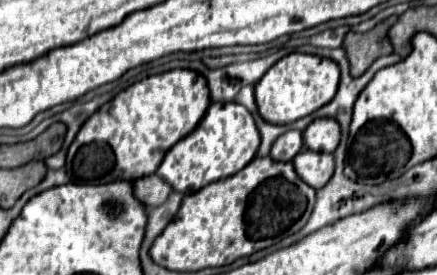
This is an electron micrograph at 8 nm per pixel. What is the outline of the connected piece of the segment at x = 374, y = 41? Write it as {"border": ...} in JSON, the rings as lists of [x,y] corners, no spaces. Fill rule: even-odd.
{"border":[[[386,18],[380,24],[376,24],[372,30],[358,34],[358,32],[348,32],[344,36],[344,52],[348,56],[350,62],[350,74],[356,78],[362,72],[366,72],[366,68],[378,58],[378,56],[386,56],[392,52],[390,42],[386,40],[386,32],[390,28],[390,24],[394,24],[396,18]]]}

